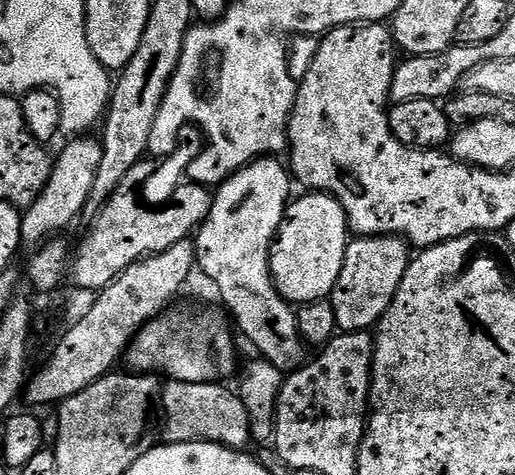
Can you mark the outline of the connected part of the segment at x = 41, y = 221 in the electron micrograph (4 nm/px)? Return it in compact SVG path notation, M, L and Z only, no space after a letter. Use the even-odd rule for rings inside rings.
M80 136L73 137L65 144L64 151L55 155L52 175L46 188L42 188L32 205L23 211L20 219L21 243L28 245L29 242L32 248L39 247L53 236L59 235L56 233L66 229L76 217L83 215L103 154L101 139L96 136L91 138L85 140ZM88 140L89 142L84 142Z

